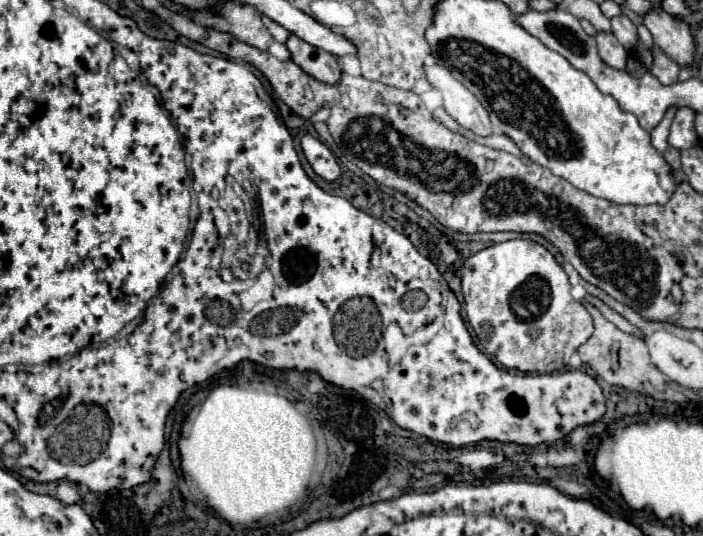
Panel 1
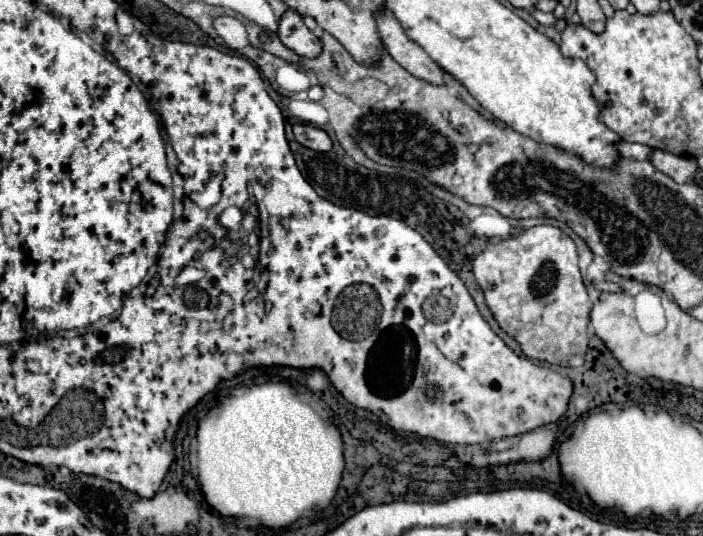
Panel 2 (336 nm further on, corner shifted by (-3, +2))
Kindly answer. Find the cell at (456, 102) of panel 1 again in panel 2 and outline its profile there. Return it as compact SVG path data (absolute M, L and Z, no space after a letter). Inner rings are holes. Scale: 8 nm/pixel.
M378 13L376 21L378 21L378 31L382 37L382 43L396 63L400 63L414 77L420 77L432 85L446 83L444 71L428 57L428 53L424 53L424 49L420 49L420 45L416 45L414 41L408 39L402 25L392 15Z

